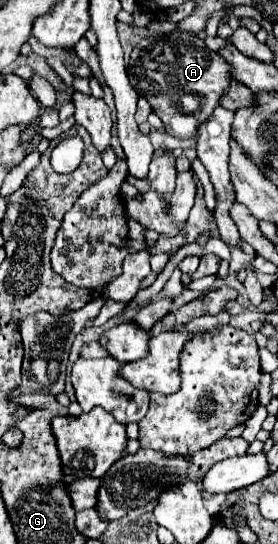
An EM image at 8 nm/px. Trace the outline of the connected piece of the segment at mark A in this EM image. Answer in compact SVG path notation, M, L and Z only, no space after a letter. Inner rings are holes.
M178 30L170 34L160 36L148 36L142 38L138 46L132 50L130 66L128 66L130 84L134 90L148 98L152 110L162 118L162 122L168 128L168 134L176 138L194 138L198 132L198 126L210 118L212 110L220 106L222 94L230 88L230 82L234 80L230 76L230 64L218 54L208 50L202 38L196 34L182 34ZM184 94L196 94L202 100L202 106L198 112L184 114L178 106L180 98Z

